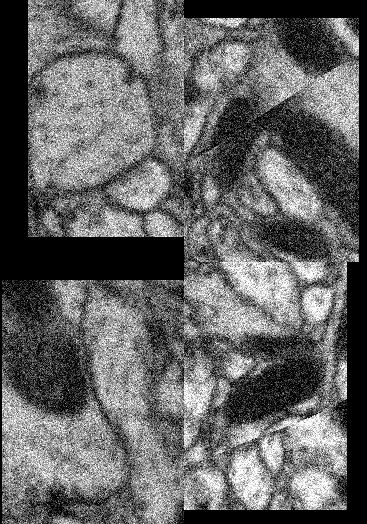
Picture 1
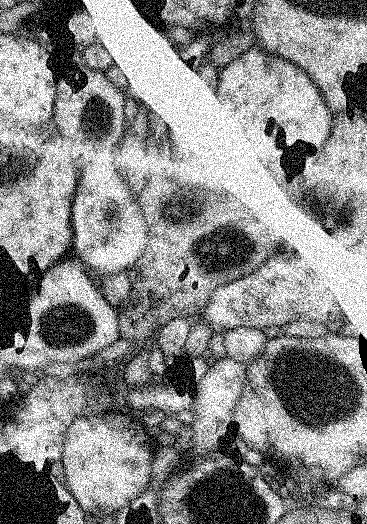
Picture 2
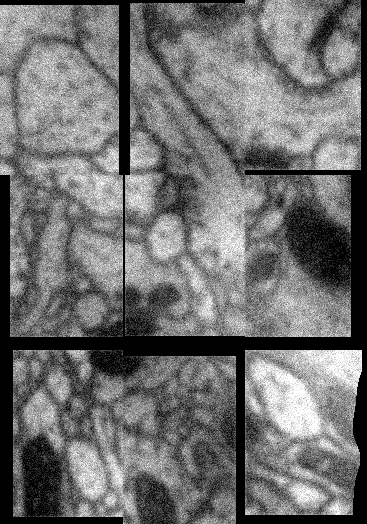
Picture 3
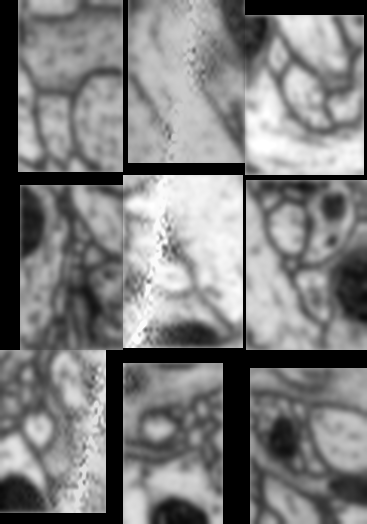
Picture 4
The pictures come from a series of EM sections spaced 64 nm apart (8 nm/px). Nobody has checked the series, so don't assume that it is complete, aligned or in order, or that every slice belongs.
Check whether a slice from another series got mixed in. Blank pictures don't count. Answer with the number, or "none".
2

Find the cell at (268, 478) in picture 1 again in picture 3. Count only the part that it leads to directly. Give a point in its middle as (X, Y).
(87, 471)

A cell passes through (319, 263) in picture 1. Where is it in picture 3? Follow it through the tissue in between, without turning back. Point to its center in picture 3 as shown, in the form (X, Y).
(141, 175)

